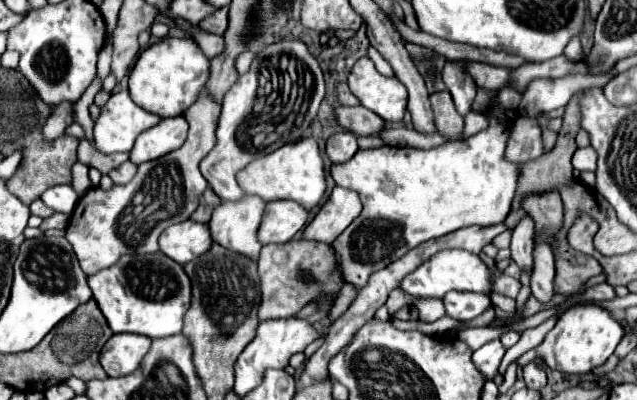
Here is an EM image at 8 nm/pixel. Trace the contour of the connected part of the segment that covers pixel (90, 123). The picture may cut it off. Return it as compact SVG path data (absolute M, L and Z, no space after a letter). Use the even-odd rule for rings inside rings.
M95 78L95 80L93 80L93 84L91 84L91 86L85 90L81 98L73 105L73 111L75 114L74 121L81 124L85 130L87 140L91 142L94 141L94 121L92 120L88 109L89 106L94 102L95 94L101 90L101 86L103 86L103 80L101 80L101 78Z

